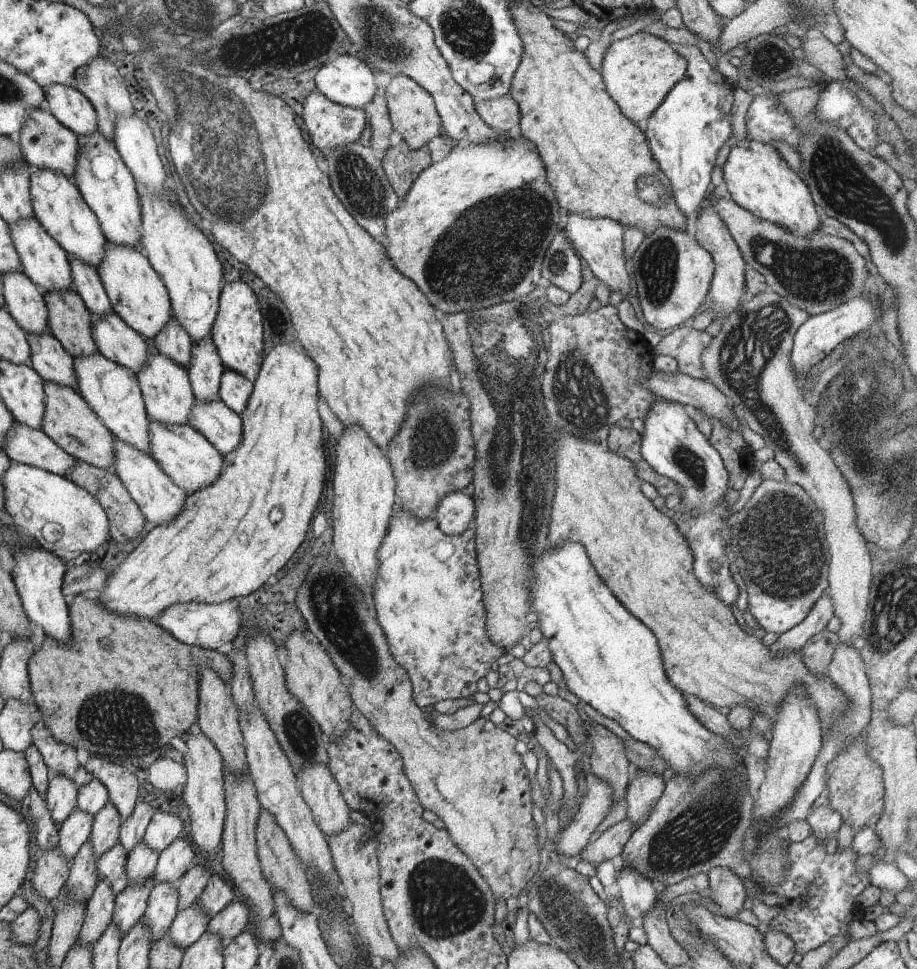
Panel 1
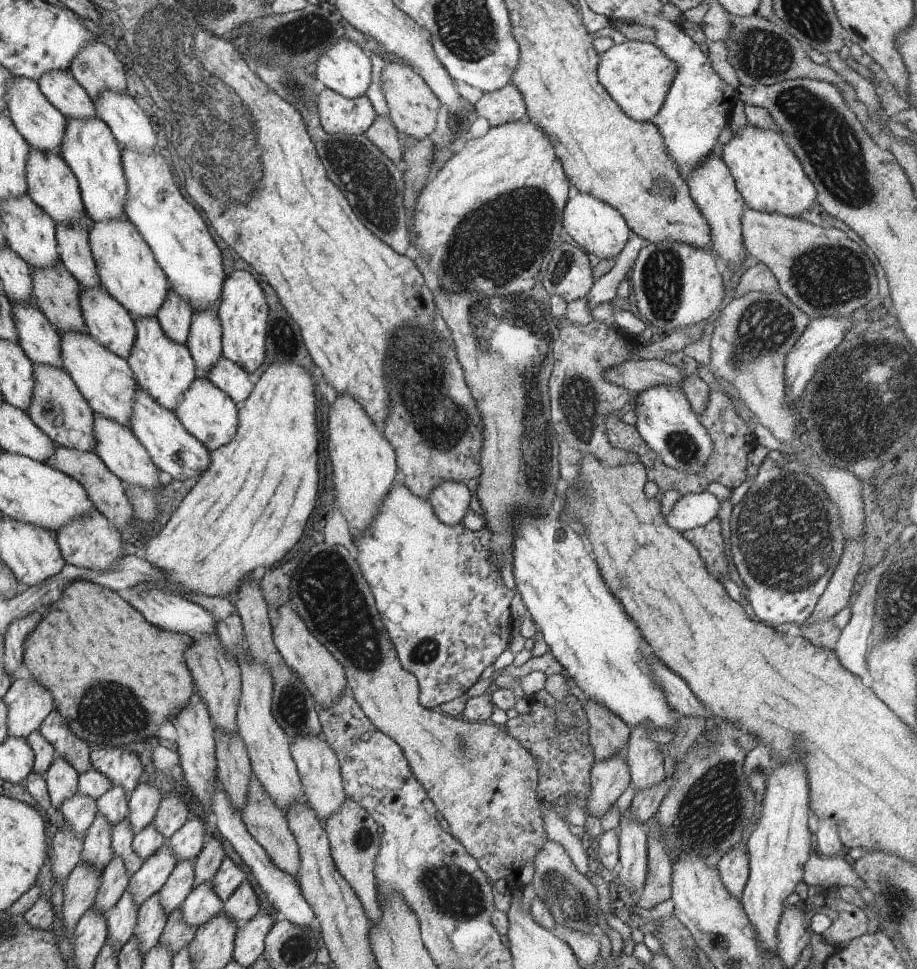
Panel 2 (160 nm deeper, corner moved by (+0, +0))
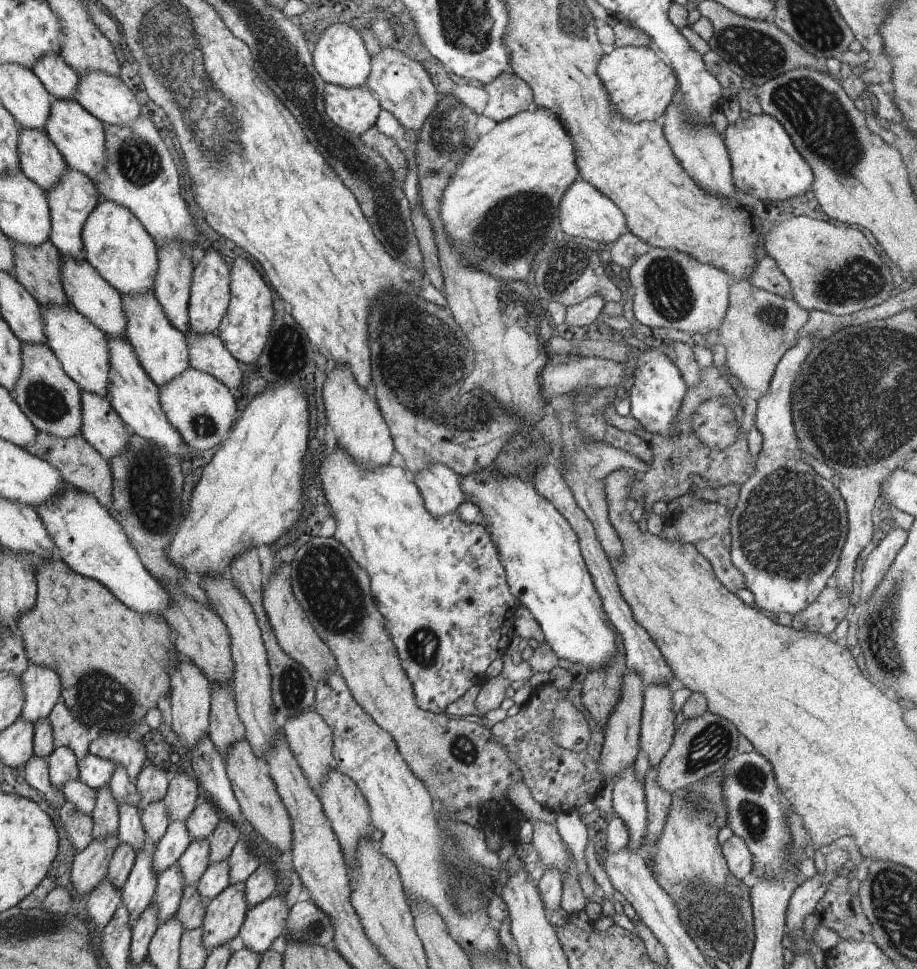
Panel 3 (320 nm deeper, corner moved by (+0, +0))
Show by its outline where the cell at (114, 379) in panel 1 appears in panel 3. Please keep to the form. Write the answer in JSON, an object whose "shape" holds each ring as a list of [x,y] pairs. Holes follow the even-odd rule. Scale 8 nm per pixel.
{"shape":[[[71,304],[41,306],[41,319],[45,342],[63,363],[63,369],[78,383],[80,390],[102,395],[110,401],[107,390],[107,386],[111,385],[110,341],[103,330]]]}

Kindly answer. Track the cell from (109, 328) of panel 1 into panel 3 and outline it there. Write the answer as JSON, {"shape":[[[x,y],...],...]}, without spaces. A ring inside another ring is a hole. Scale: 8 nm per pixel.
{"shape":[[[63,256],[62,281],[68,302],[103,330],[109,341],[114,337],[126,337],[127,315],[123,297],[88,261]]]}

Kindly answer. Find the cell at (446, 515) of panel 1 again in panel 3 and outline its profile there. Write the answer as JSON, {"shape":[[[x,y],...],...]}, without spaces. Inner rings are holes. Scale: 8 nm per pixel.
{"shape":[[[432,463],[410,476],[423,496],[426,510],[432,516],[450,514],[466,501],[460,477],[445,464]]]}

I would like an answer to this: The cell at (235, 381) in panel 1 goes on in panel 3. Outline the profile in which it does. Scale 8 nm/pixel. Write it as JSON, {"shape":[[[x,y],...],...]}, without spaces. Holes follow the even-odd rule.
{"shape":[[[189,326],[185,337],[190,367],[214,375],[230,389],[240,386],[243,370],[238,366],[239,360],[234,358],[217,333],[195,333]]]}

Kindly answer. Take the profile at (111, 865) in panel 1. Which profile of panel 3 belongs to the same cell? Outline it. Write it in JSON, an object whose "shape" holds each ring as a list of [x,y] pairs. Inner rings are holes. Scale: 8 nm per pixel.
{"shape":[[[119,804],[119,829],[116,834],[120,842],[130,844],[134,847],[135,852],[143,847],[148,836],[145,833],[137,805]]]}

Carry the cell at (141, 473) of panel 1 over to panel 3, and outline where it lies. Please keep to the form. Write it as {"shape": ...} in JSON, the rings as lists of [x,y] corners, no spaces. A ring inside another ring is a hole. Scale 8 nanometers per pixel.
{"shape":[[[82,391],[83,424],[80,427],[80,434],[108,461],[127,449],[131,436],[128,428],[119,413],[115,410],[106,398],[102,395],[88,391]]]}

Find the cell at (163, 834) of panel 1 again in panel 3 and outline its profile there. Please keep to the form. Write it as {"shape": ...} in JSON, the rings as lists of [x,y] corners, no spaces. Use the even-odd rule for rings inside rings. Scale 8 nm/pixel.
{"shape":[[[180,772],[169,782],[166,796],[163,798],[170,821],[185,821],[194,810],[200,797],[198,782]]]}

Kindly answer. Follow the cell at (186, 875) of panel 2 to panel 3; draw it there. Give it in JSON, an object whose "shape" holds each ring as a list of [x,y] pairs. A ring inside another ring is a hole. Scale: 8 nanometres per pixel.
{"shape":[[[209,838],[193,840],[182,853],[178,866],[184,875],[185,886],[197,882],[209,865]]]}

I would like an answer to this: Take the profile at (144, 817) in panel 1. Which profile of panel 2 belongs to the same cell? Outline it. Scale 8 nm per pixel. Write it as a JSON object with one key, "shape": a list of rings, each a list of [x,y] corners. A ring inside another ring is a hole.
{"shape":[[[147,780],[138,784],[129,797],[129,815],[135,833],[153,822],[157,808],[164,794],[158,784],[153,786]]]}

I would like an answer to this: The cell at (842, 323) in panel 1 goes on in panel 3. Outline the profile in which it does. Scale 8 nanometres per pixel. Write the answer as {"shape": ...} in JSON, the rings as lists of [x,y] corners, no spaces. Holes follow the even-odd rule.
{"shape":[[[808,337],[799,338],[799,341],[794,347],[788,349],[786,354],[780,359],[771,378],[768,390],[757,400],[757,409],[754,417],[755,427],[758,432],[762,434],[763,447],[756,459],[755,471],[750,478],[746,479],[746,482],[741,484],[739,492],[739,499],[736,508],[731,512],[731,561],[733,565],[740,570],[745,580],[746,588],[752,591],[755,598],[756,608],[770,614],[775,617],[780,612],[784,614],[791,614],[794,616],[801,610],[804,610],[808,605],[815,604],[815,600],[818,599],[818,595],[824,590],[824,587],[831,583],[835,574],[835,570],[838,566],[838,560],[840,558],[840,552],[842,552],[842,546],[847,539],[848,521],[847,521],[847,508],[844,499],[841,497],[840,491],[834,485],[833,482],[822,478],[815,468],[806,462],[806,454],[797,444],[797,436],[795,433],[795,424],[792,414],[792,389],[793,384],[800,370],[800,365],[804,362],[804,359],[810,354],[812,347],[816,344],[816,339],[809,339]]]}

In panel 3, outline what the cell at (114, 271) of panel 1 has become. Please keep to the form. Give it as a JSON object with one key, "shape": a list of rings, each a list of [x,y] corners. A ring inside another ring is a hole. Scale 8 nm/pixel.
{"shape":[[[100,199],[82,227],[83,256],[123,295],[154,291],[159,270],[158,243],[128,207]]]}

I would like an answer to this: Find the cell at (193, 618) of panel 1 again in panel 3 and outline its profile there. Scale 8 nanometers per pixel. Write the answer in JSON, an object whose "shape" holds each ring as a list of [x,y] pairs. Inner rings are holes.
{"shape":[[[67,485],[59,495],[40,503],[37,511],[55,541],[55,548],[60,550],[61,560],[73,571],[108,586],[120,602],[142,614],[162,615],[172,602],[168,590],[144,566],[123,526],[93,494]]]}

